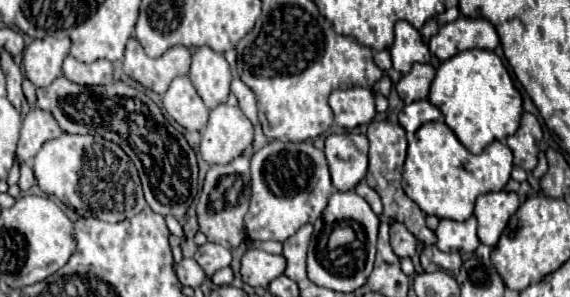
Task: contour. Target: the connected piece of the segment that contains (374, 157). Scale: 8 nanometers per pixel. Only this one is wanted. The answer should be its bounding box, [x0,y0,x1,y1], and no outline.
[366,122,436,244]

